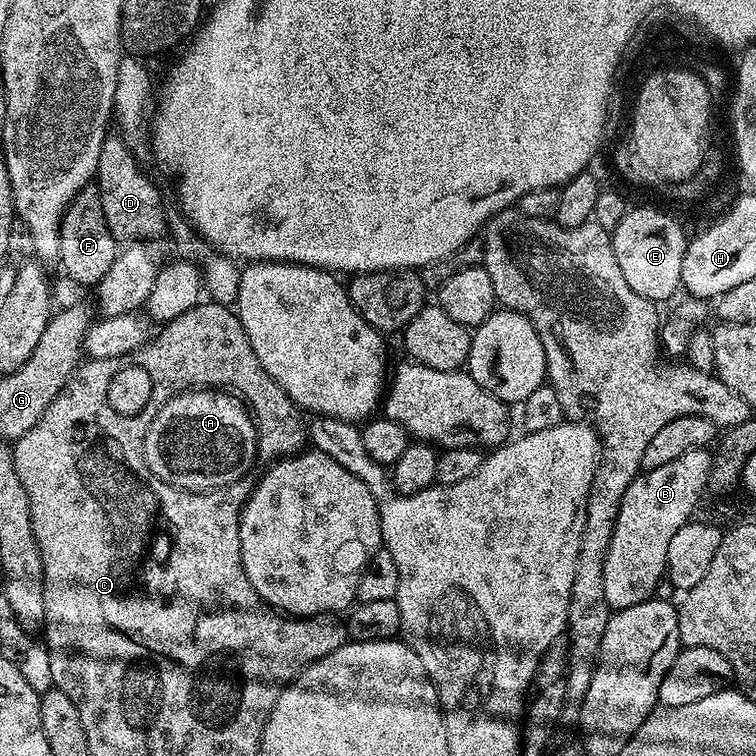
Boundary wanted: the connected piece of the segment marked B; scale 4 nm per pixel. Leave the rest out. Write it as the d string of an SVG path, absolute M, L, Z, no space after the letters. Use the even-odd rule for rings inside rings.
M708 448L686 450L686 454L674 458L674 462L666 462L666 466L654 466L641 471L634 482L626 486L626 494L622 494L622 502L618 506L614 534L606 550L606 571L602 577L606 581L606 602L611 608L615 610L638 606L638 602L653 599L657 595L660 581L665 579L668 571L670 542L674 539L674 534L678 534L678 530L697 515L696 507L708 492L711 465L712 452Z

